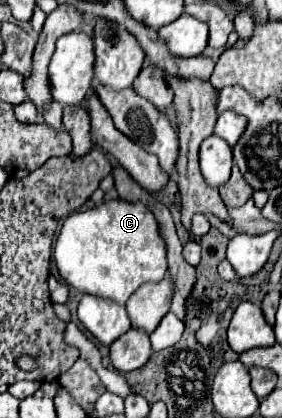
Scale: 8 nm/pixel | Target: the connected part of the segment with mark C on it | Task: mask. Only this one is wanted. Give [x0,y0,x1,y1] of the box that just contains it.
[55,201,167,305]

